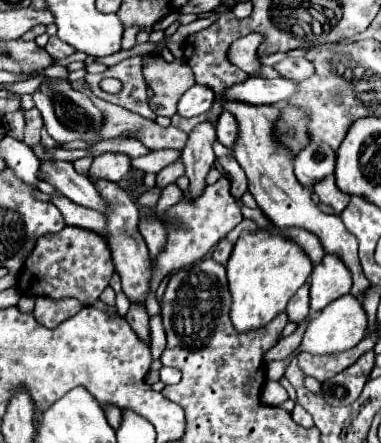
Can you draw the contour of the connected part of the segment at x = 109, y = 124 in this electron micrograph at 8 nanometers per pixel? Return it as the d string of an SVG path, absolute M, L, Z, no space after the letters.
M84 79L72 82L72 87L90 96L100 110L104 110L104 130L100 130L102 138L116 138L116 136L128 136L140 140L146 148L150 150L160 150L160 148L174 148L182 150L184 148L184 132L168 126L162 128L152 120L142 118L140 114L134 114L122 106L108 104L96 96L92 96L89 88L84 88Z

